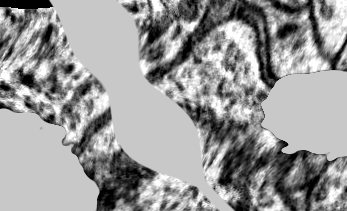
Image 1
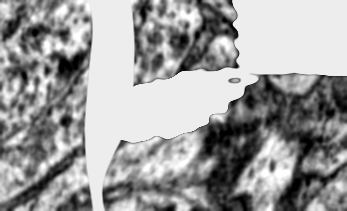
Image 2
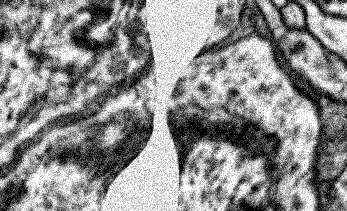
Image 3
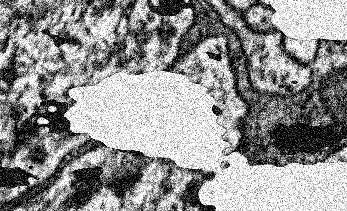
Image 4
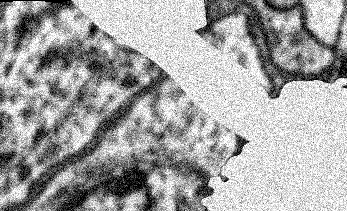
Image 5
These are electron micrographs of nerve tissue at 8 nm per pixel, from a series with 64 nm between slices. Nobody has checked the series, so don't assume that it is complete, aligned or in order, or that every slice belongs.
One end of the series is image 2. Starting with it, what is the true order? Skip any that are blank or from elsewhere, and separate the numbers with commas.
2, 4, 5, 1, 3

